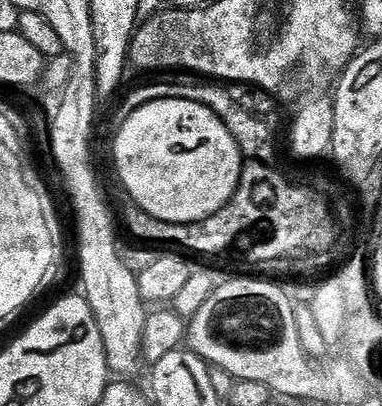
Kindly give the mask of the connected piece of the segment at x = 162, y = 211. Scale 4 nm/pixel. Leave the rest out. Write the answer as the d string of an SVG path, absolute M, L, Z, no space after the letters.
M176 95L130 110L126 116L115 137L115 165L128 195L144 213L165 223L188 225L221 211L231 202L243 176L245 154L210 104L186 101L182 95Z

